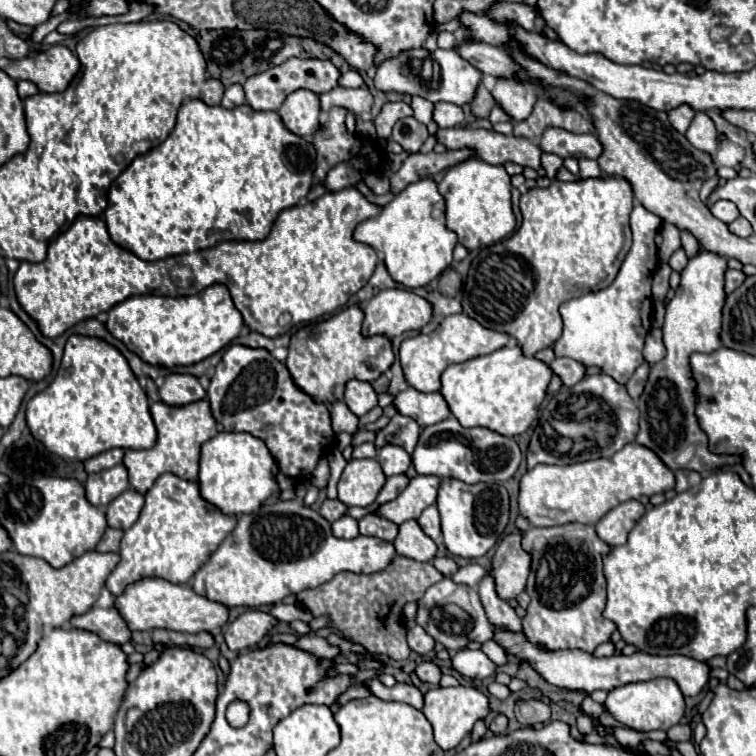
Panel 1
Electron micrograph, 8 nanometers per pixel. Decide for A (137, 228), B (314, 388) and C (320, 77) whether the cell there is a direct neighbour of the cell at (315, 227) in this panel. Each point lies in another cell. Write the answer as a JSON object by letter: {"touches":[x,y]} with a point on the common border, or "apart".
{"A":{"touches":[237,240]},"B":{"touches":[304,324]},"C":"apart"}

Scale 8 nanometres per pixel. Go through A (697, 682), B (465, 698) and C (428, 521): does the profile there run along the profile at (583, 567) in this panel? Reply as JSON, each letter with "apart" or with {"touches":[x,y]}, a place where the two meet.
{"A":{"touches":[553,649]},"B":"apart","C":"apart"}

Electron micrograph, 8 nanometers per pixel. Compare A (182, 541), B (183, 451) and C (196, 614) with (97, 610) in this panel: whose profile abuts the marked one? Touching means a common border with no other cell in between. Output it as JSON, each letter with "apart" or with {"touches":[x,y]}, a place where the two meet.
{"A":{"touches":[109,590]},"B":"apart","C":{"touches":[122,616]}}

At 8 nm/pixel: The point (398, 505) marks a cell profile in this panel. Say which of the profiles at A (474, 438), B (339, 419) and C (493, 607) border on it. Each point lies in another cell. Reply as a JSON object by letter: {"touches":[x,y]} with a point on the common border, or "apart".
{"A":{"touches":[431,475]},"B":"apart","C":"apart"}

